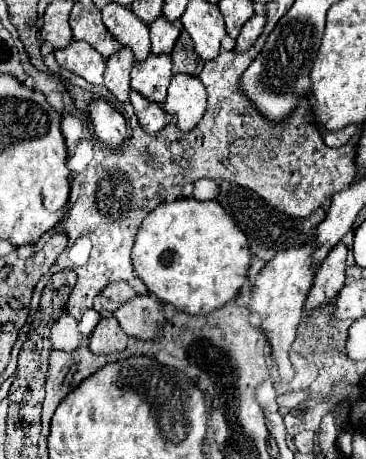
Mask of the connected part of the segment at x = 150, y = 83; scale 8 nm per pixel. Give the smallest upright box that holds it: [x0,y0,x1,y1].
[130,53,172,103]

